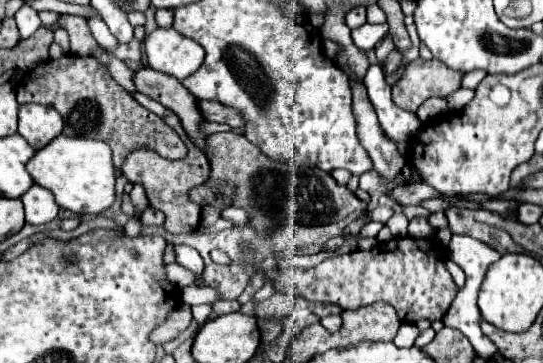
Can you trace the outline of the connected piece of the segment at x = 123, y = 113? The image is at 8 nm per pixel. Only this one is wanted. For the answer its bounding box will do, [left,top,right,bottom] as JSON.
[17,54,187,170]

